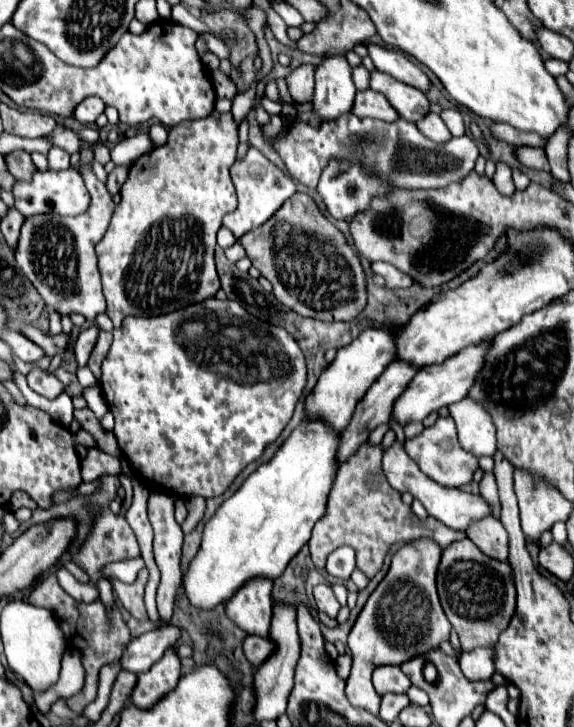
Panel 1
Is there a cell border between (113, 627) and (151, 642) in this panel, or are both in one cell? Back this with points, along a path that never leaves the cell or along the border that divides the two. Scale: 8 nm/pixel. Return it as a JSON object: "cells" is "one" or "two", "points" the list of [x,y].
{"cells":"two","points":[[118,663],[118,661],[122,659],[122,653],[123,650],[126,648],[126,645],[132,640]]}

